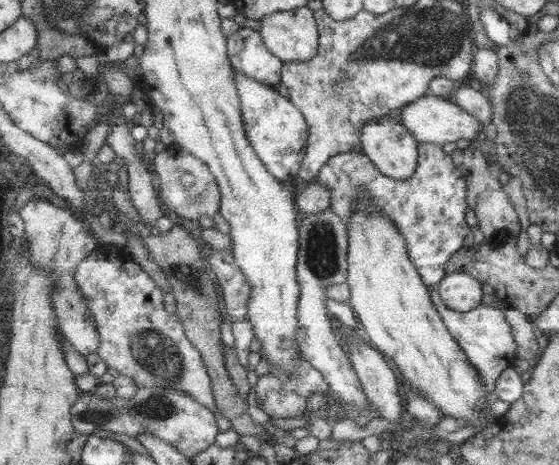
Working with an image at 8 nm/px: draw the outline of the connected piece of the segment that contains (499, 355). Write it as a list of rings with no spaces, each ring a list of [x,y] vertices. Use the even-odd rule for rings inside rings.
[[[437,287],[430,288],[431,301],[433,306],[440,314],[442,321],[452,334],[452,337],[459,343],[463,352],[467,355],[468,361],[475,367],[477,374],[480,374],[483,384],[486,386],[486,392],[491,394],[496,387],[496,380],[499,375],[511,365],[515,360],[516,344],[511,330],[511,325],[505,318],[503,310],[490,305],[479,304],[469,312],[459,312],[451,310],[441,301]]]

